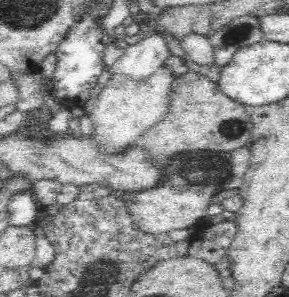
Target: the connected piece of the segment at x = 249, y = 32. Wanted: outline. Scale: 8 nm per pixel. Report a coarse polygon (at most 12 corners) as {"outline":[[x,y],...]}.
{"outline":[[239,17],[210,38],[223,69],[241,49],[262,40],[255,17]]}

